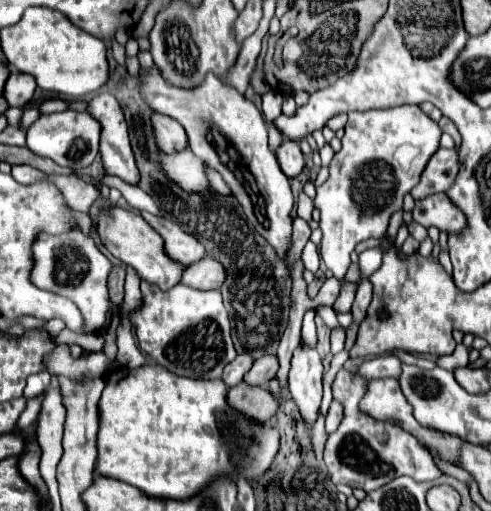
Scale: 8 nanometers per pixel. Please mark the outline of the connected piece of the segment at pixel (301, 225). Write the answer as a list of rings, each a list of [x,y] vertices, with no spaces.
[[[294,218],[294,234],[292,234],[292,246],[288,250],[288,268],[292,268],[298,260],[300,260],[300,254],[302,254],[302,248],[304,244],[310,240],[310,226],[302,220],[302,218]]]

